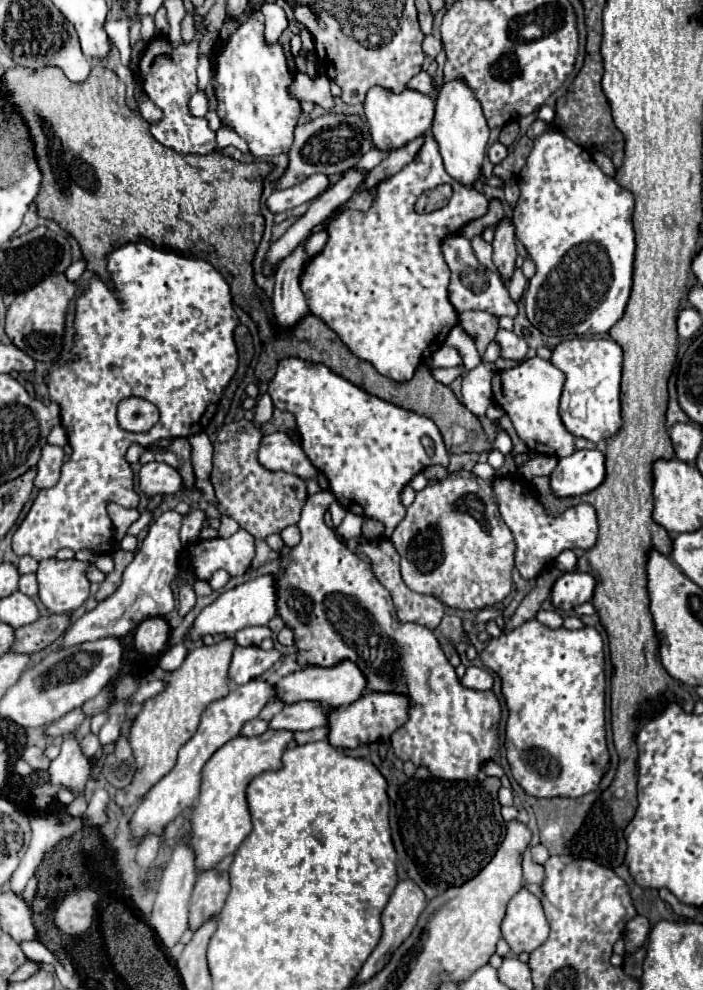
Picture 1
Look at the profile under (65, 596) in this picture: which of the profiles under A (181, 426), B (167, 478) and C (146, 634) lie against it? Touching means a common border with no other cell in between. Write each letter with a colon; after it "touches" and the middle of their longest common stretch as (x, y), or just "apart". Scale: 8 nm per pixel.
A: touches (48, 558)
B: apart
C: apart

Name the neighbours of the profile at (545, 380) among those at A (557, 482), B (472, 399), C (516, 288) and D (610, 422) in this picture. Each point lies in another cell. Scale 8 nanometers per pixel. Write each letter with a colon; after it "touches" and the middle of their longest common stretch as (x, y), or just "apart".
A: touches (566, 456)
B: touches (491, 387)
C: apart
D: touches (560, 397)

